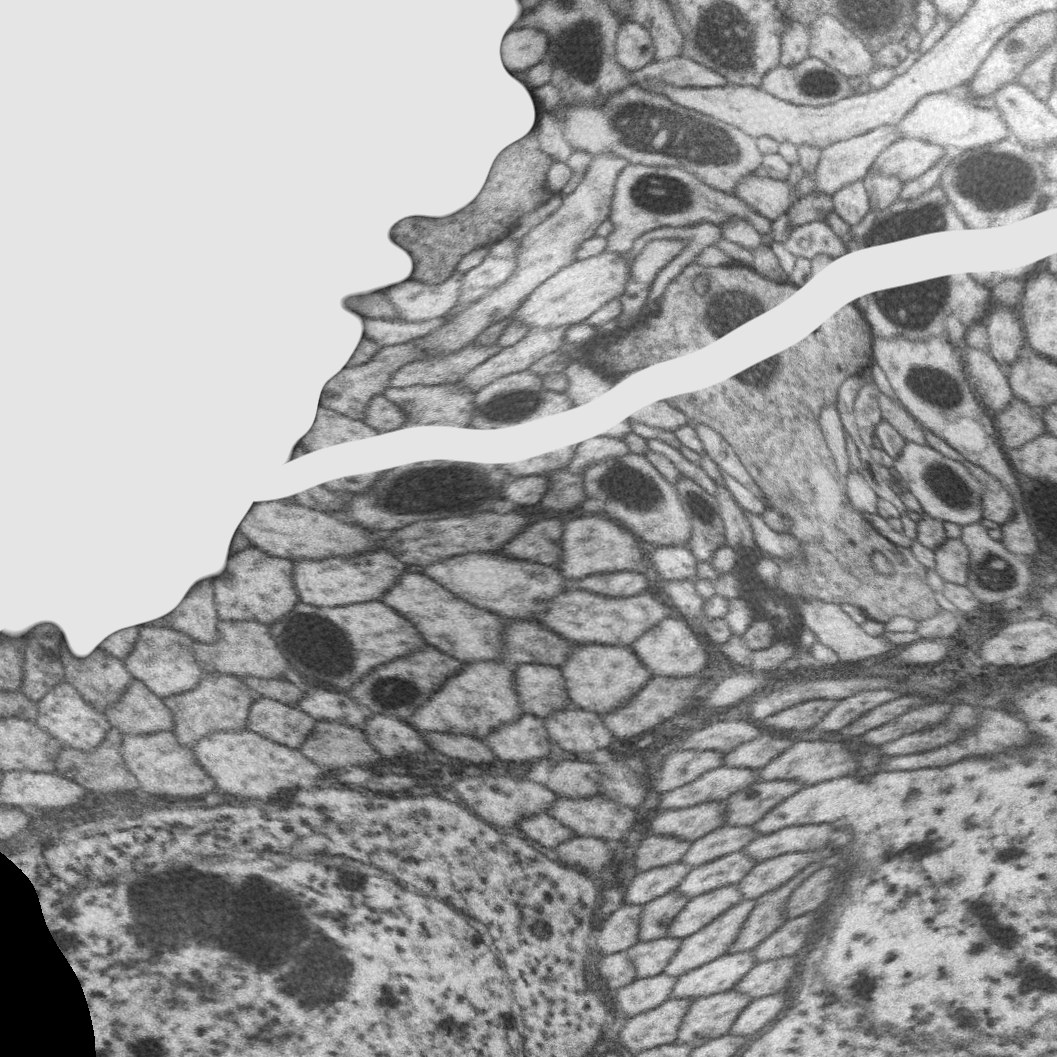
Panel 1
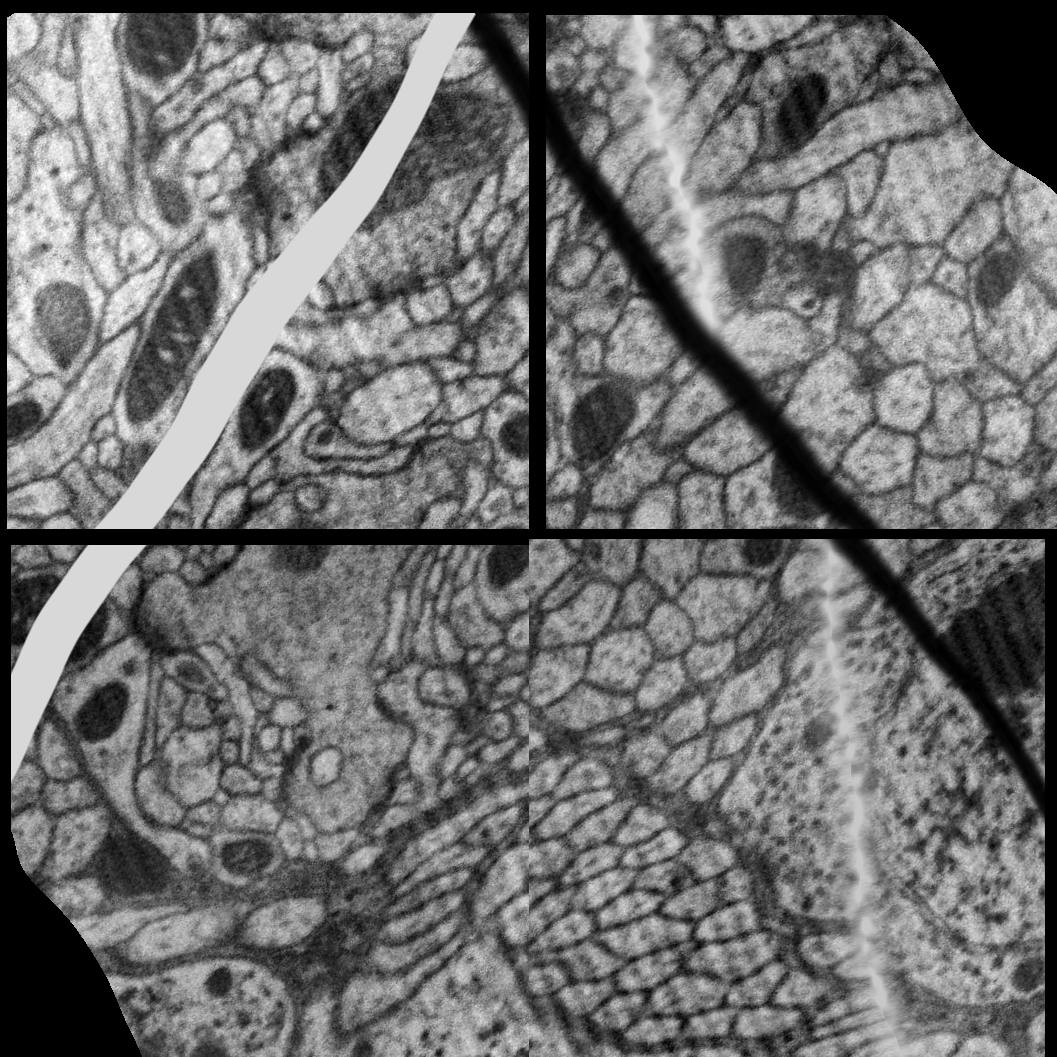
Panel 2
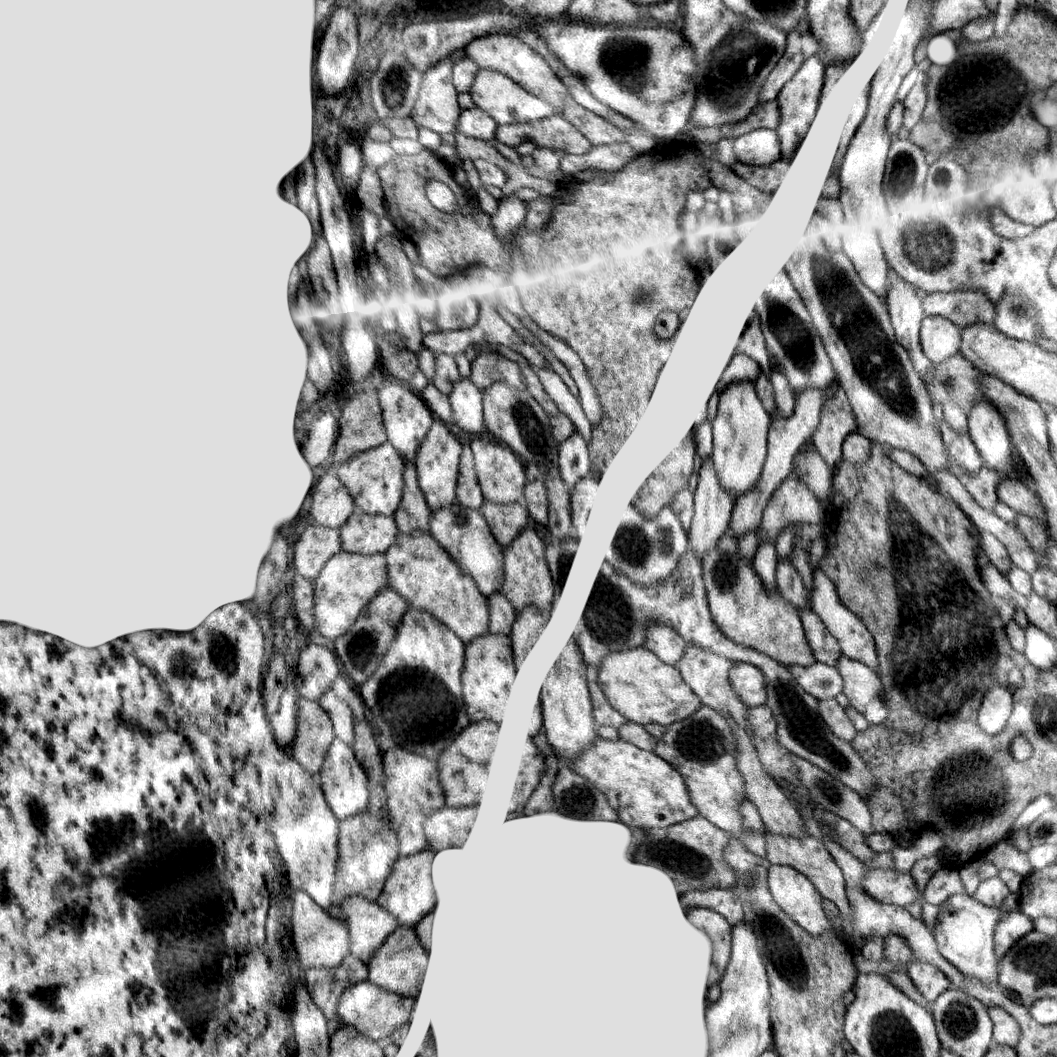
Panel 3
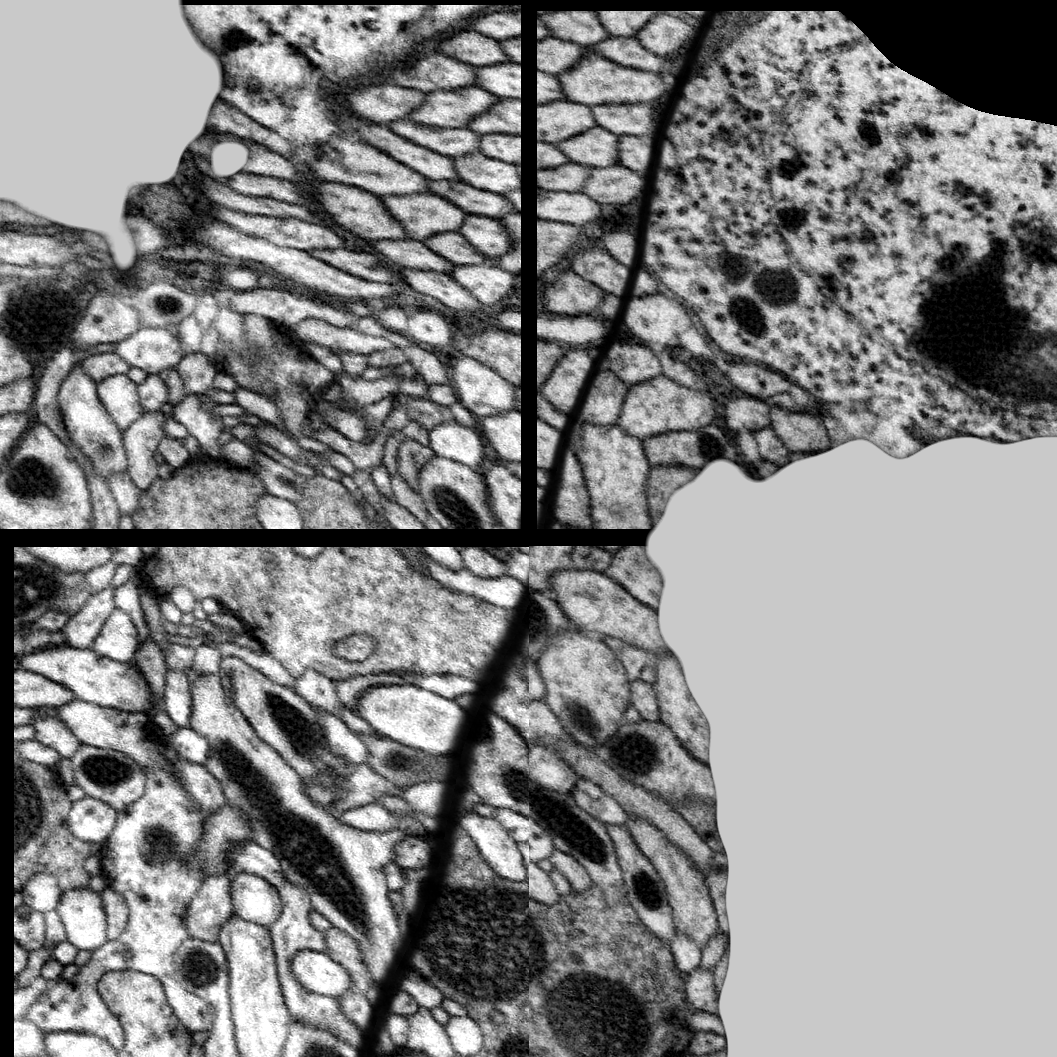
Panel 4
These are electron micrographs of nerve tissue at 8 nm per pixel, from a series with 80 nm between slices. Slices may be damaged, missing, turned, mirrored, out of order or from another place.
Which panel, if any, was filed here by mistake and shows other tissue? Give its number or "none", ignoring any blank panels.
none

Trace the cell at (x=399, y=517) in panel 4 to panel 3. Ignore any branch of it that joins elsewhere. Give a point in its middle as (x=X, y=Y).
(x=554, y=387)

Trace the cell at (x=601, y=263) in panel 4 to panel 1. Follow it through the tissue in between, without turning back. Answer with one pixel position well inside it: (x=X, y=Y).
(x=595, y=818)

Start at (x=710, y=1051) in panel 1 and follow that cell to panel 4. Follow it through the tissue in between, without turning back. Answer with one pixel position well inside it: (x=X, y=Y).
(x=584, y=26)

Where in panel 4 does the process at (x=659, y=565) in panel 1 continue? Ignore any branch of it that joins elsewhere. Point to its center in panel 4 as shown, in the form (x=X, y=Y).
(x=453, y=439)

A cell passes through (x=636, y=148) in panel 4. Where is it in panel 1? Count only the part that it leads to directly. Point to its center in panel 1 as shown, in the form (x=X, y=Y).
(x=616, y=971)

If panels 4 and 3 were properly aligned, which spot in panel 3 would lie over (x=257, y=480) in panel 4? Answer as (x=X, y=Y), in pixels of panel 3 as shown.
(x=555, y=240)

